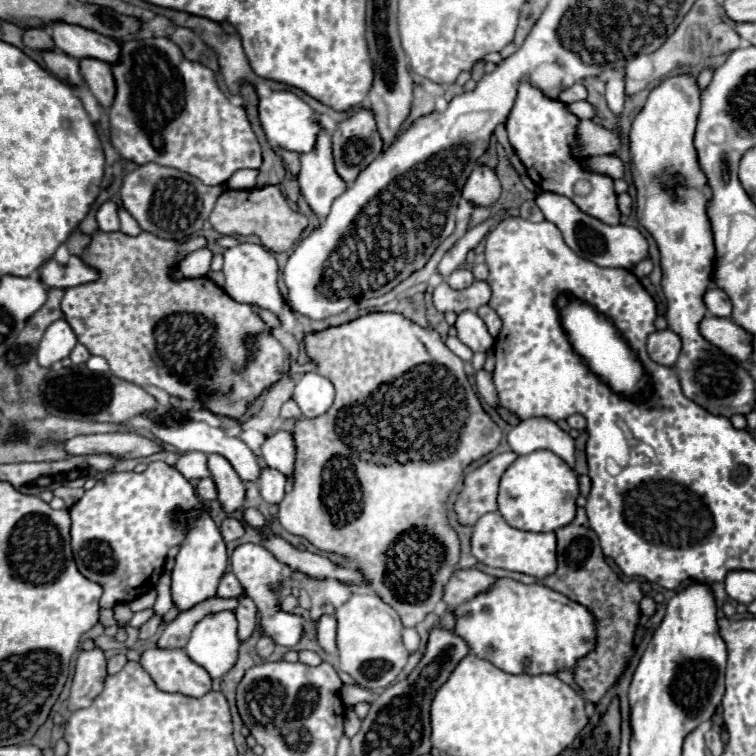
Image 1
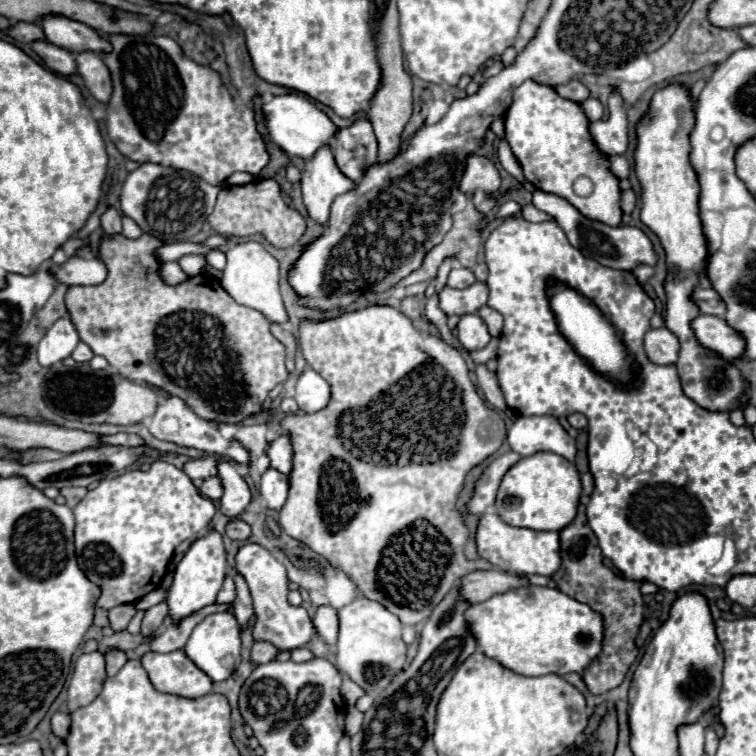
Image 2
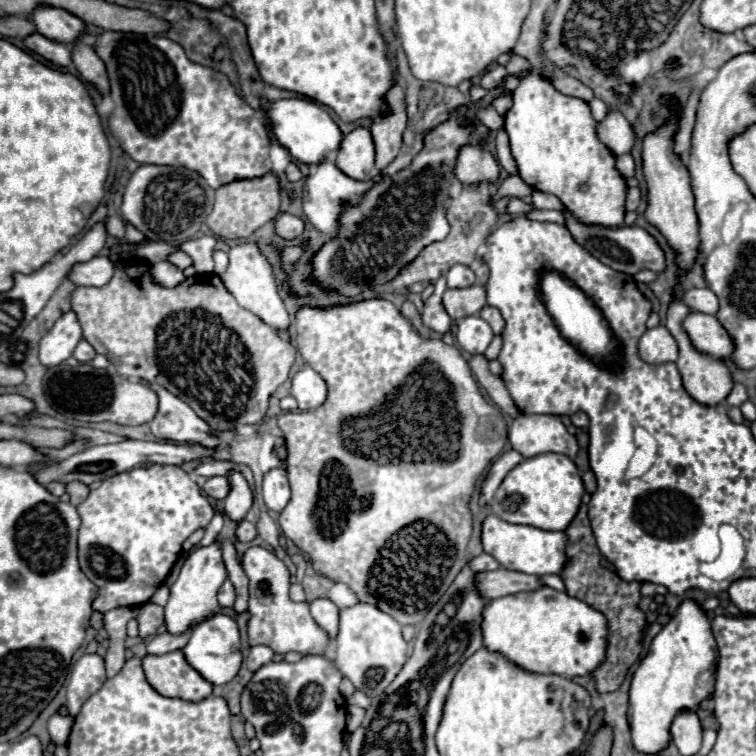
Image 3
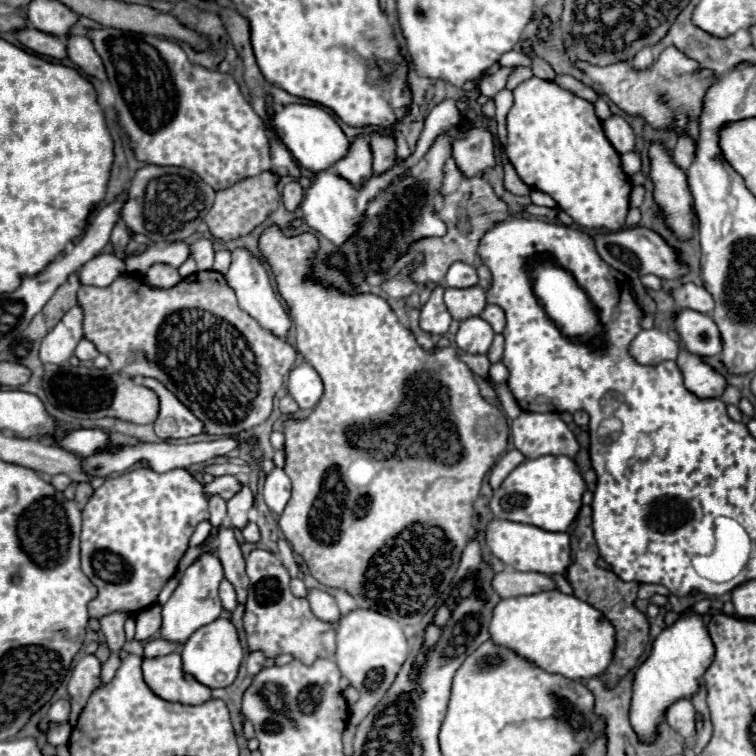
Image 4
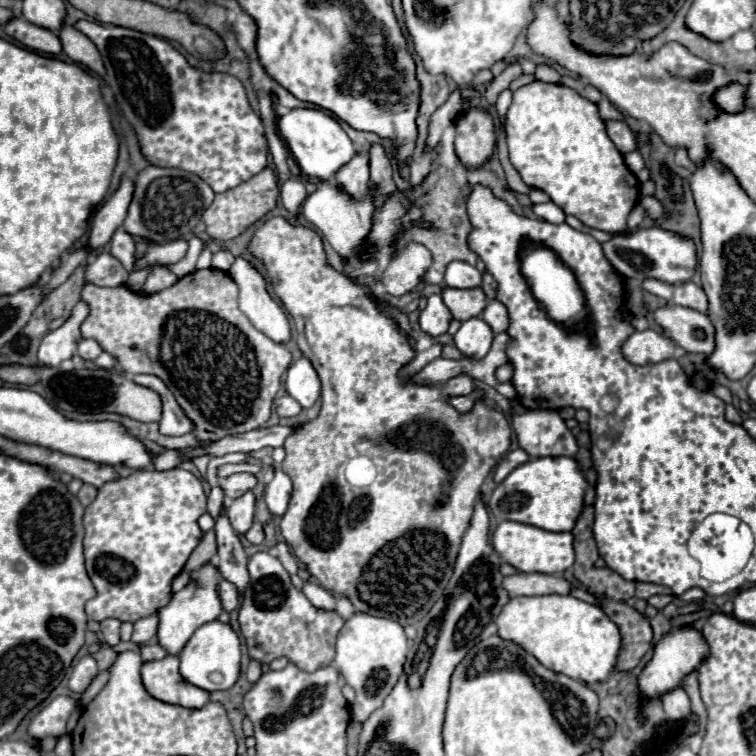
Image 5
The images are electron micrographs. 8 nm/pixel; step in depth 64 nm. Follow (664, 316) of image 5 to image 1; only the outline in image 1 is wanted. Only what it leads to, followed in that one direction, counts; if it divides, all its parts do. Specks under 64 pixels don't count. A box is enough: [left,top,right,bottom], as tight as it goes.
[698,316,754,360]

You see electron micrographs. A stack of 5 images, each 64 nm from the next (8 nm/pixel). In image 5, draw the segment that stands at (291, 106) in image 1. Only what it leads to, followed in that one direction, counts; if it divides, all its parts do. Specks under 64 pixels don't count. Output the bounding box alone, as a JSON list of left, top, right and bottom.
[278,108,356,180]

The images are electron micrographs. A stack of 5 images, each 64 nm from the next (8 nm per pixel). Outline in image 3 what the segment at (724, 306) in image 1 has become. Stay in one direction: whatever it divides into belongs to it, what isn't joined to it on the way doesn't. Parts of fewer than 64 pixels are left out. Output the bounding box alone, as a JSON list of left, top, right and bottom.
[682,288,718,314]

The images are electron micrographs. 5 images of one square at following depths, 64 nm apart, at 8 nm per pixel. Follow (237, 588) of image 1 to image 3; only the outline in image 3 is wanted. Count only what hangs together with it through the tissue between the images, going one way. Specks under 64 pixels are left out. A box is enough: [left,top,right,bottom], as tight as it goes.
[218,580,236,608]

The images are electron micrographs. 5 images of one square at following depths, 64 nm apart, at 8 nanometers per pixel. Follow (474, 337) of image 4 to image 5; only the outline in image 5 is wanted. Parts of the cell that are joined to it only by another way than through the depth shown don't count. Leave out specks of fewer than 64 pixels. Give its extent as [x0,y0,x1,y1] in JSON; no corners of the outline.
[454,318,494,358]

